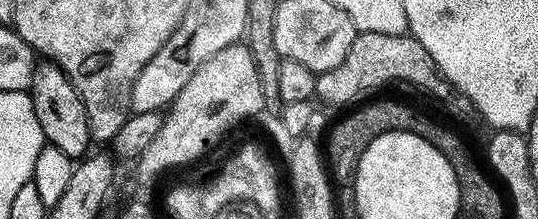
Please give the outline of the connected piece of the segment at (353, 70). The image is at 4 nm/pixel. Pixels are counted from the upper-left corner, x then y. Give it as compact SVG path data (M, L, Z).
M359 32L353 46L349 46L349 54L345 54L345 62L328 72L321 72L315 78L315 96L327 104L347 104L355 106L368 98L374 97L378 88L400 80L403 84L412 84L431 96L436 96L441 103L455 116L472 115L471 100L456 90L440 72L433 58L410 34L390 36L376 32Z

